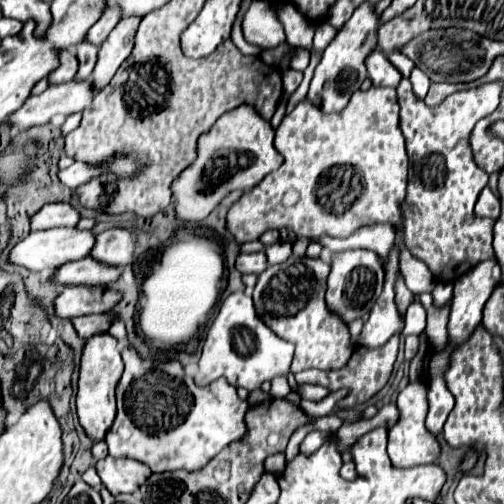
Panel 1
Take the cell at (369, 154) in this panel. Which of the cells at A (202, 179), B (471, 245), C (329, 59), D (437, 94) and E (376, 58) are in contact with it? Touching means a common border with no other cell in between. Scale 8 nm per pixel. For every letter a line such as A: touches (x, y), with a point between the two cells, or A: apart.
A: touches (275, 170)
B: touches (407, 155)
C: touches (331, 112)
D: apart
E: touches (384, 86)

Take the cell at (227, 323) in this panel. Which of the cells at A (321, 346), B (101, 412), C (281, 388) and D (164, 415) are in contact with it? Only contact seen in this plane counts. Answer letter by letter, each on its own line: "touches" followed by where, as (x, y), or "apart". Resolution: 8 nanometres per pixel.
A: touches (274, 332)
B: apart
C: touches (286, 378)
D: touches (212, 381)

